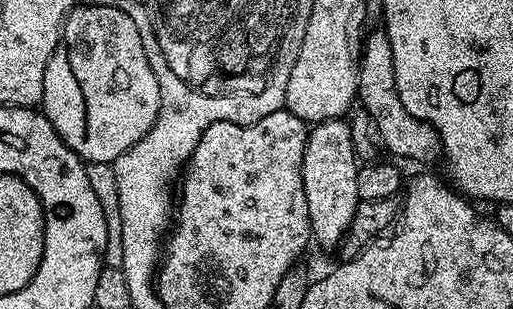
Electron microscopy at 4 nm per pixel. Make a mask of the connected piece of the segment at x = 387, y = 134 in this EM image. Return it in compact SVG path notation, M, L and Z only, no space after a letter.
M384 32L378 34L367 33L362 48L362 61L358 67L358 97L357 101L362 102L361 109L369 118L372 127L373 137L377 139L390 155L395 159L411 158L414 162L434 162L443 157L442 142L438 139L438 133L426 122L419 122L418 119L406 111L404 104L400 104L400 96L396 92L396 68L392 64L392 44Z

